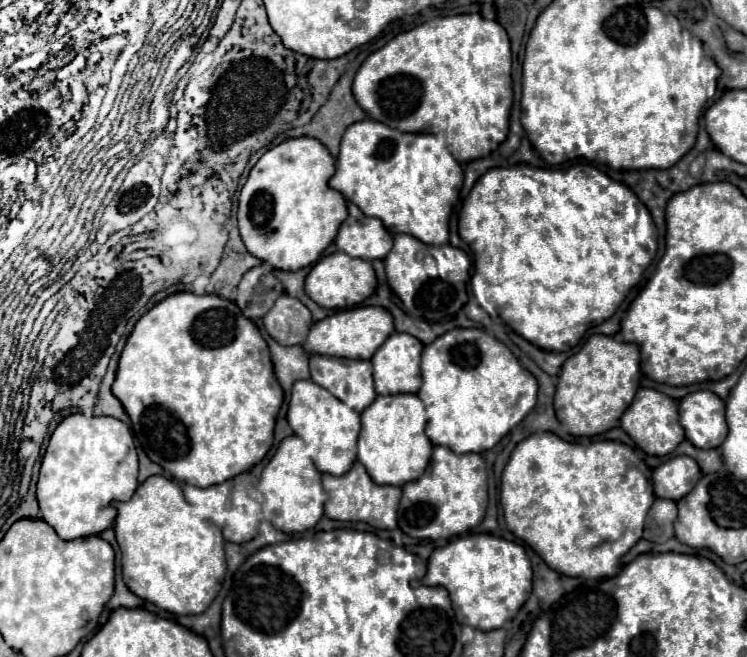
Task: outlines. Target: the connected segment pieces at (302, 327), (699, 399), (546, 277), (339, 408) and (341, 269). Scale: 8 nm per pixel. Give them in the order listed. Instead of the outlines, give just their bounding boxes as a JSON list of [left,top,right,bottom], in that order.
[[263,295,313,345],[679,391,727,449],[459,163,657,351],[287,381,359,475],[305,251,377,309]]

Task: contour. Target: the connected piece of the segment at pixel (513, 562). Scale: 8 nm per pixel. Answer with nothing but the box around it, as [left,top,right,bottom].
[423,533,533,631]

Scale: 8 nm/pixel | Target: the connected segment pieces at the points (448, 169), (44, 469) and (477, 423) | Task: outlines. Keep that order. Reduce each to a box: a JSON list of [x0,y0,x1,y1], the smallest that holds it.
[[329,119,463,247],[37,413,137,541],[417,327,537,453]]

